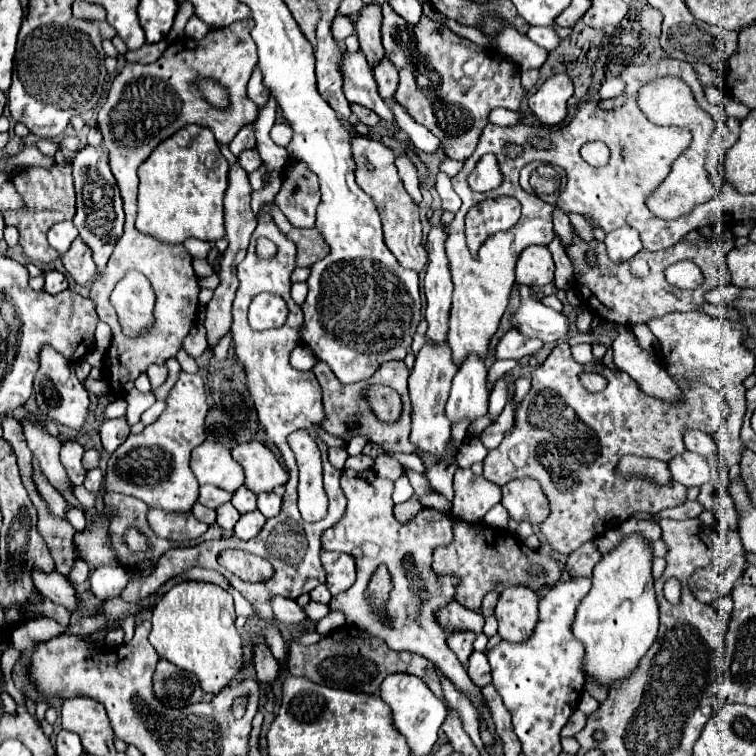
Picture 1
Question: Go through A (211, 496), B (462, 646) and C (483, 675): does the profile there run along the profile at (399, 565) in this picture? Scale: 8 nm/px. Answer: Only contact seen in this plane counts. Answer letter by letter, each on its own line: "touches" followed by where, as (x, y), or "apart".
A: apart
B: touches (453, 651)
C: touches (470, 678)

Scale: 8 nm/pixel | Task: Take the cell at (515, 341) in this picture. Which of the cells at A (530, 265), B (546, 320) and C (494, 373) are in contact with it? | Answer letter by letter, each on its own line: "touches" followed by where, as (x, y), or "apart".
A: apart
B: touches (527, 337)
C: touches (507, 359)

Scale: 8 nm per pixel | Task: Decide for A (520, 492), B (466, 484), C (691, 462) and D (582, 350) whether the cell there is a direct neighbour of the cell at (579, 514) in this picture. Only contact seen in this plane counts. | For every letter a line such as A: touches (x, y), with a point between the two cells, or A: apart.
A: touches (541, 490)
B: touches (491, 481)
C: touches (677, 454)
D: touches (583, 364)

